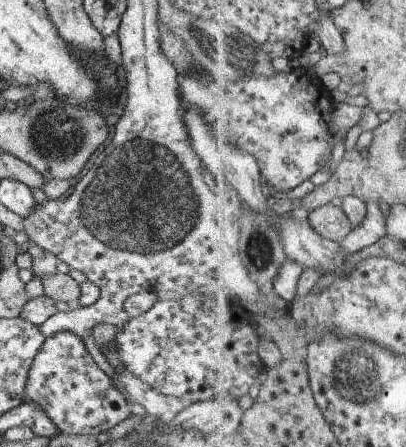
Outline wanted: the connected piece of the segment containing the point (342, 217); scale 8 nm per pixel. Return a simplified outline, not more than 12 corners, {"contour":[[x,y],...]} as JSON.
{"contour":[[316,208],[308,220],[316,232],[336,242],[353,230],[343,208]]}

